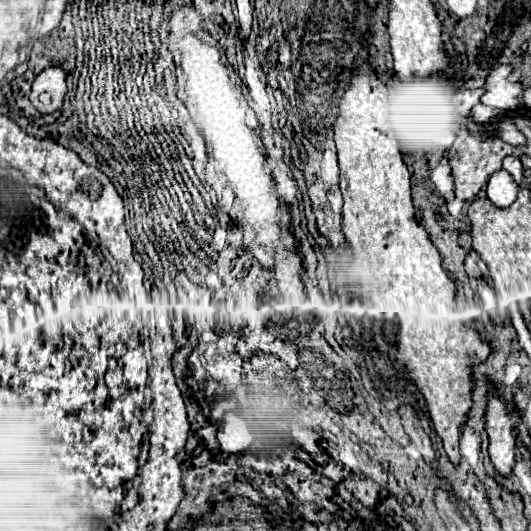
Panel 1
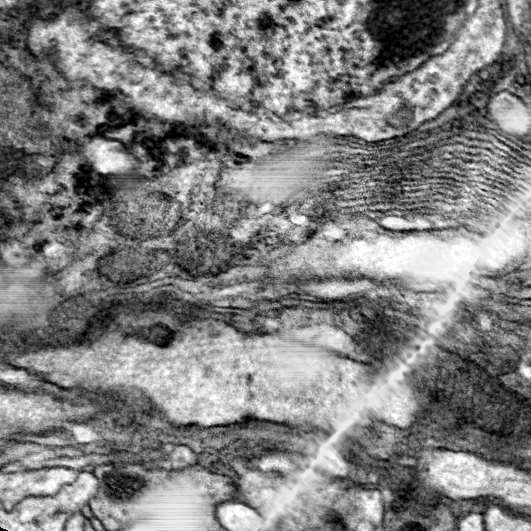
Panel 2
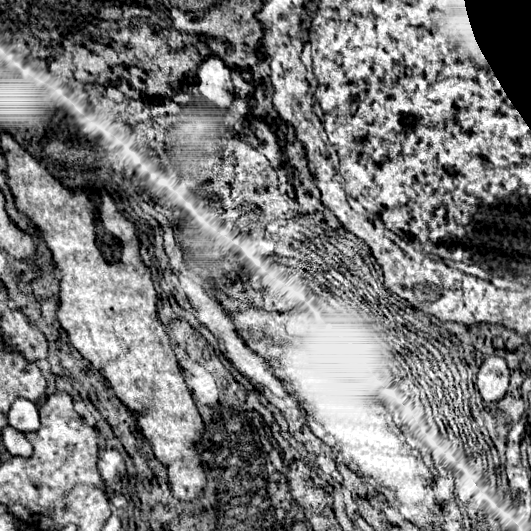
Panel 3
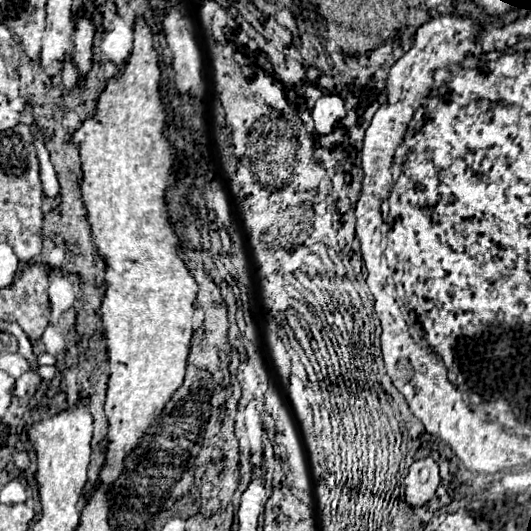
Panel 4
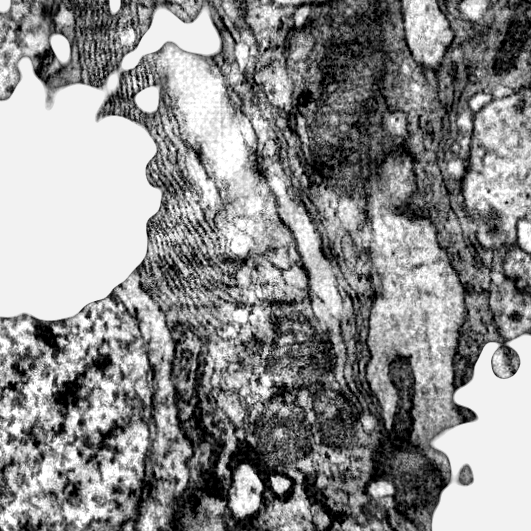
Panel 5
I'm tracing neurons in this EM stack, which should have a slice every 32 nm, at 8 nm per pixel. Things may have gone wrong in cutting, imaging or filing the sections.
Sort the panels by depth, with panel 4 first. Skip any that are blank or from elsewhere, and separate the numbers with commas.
4, 1, 2, 3, 5

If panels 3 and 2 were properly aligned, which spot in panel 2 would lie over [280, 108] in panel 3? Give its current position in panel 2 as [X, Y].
[168, 112]

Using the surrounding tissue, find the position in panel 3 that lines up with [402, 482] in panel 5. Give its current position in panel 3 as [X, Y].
[77, 140]

